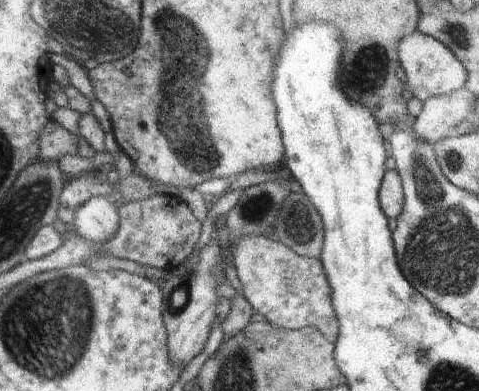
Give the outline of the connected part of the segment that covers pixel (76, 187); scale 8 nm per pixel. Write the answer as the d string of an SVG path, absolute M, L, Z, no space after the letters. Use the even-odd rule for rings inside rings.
M89 175L81 176L67 182L60 193L60 208L58 218L71 225L76 218L76 211L93 196L103 193L103 185Z

